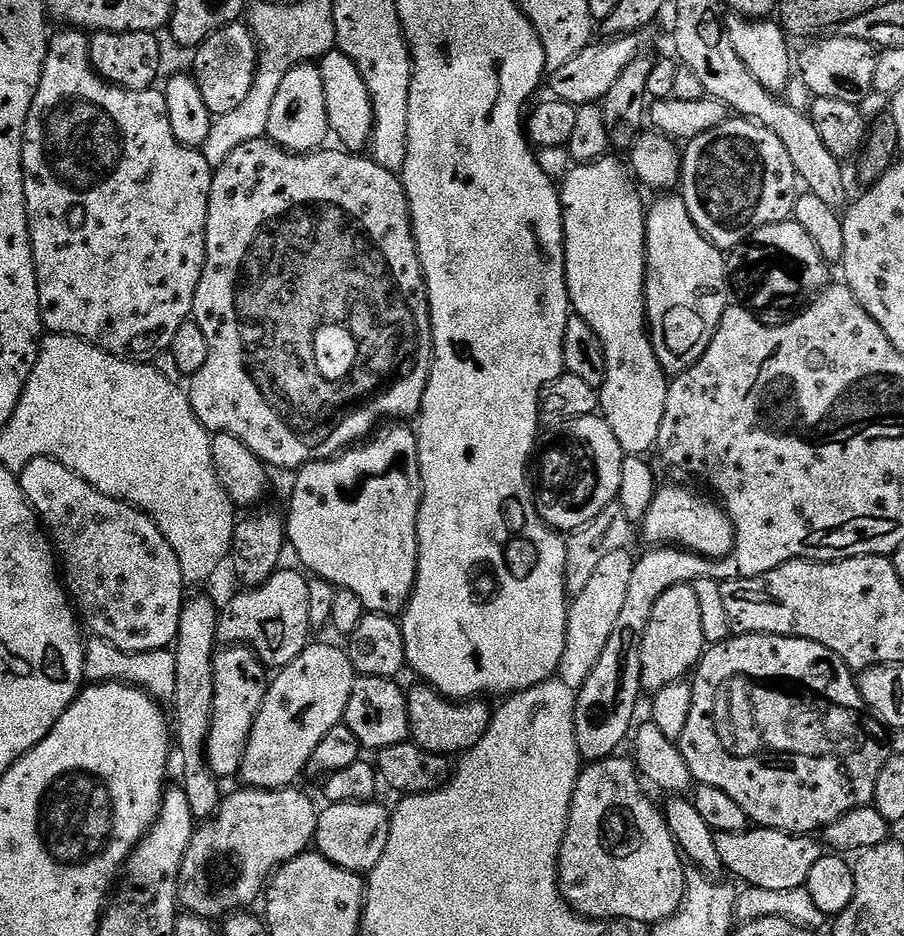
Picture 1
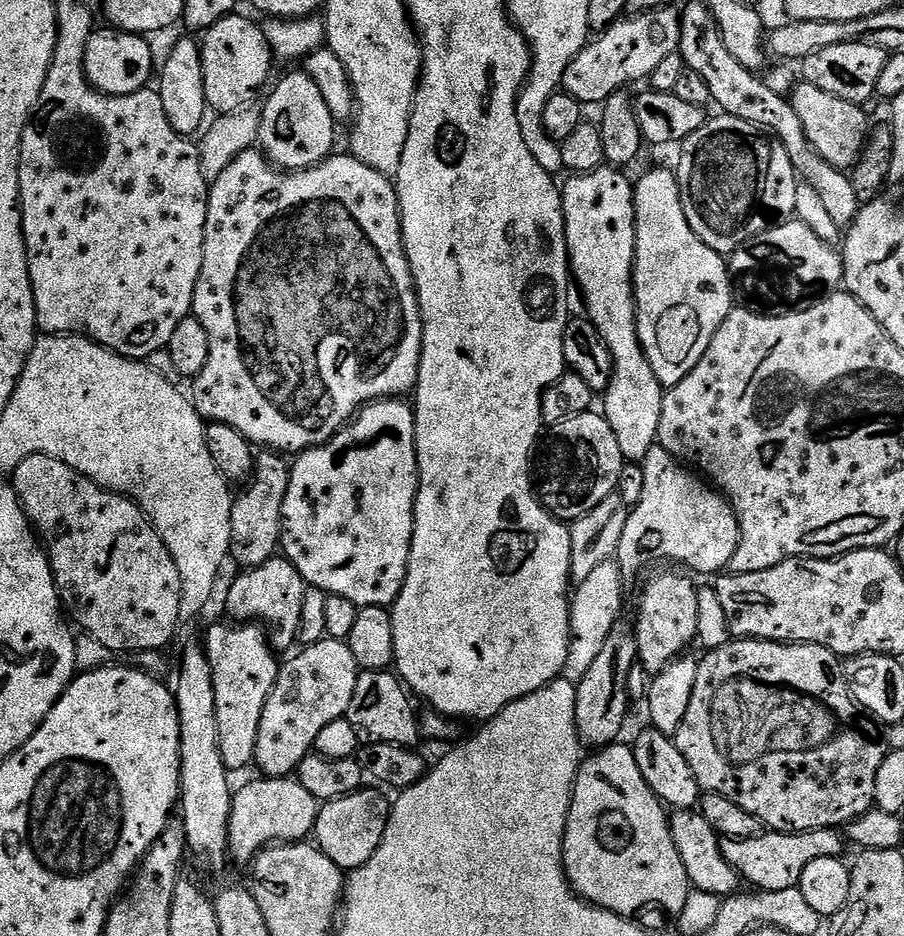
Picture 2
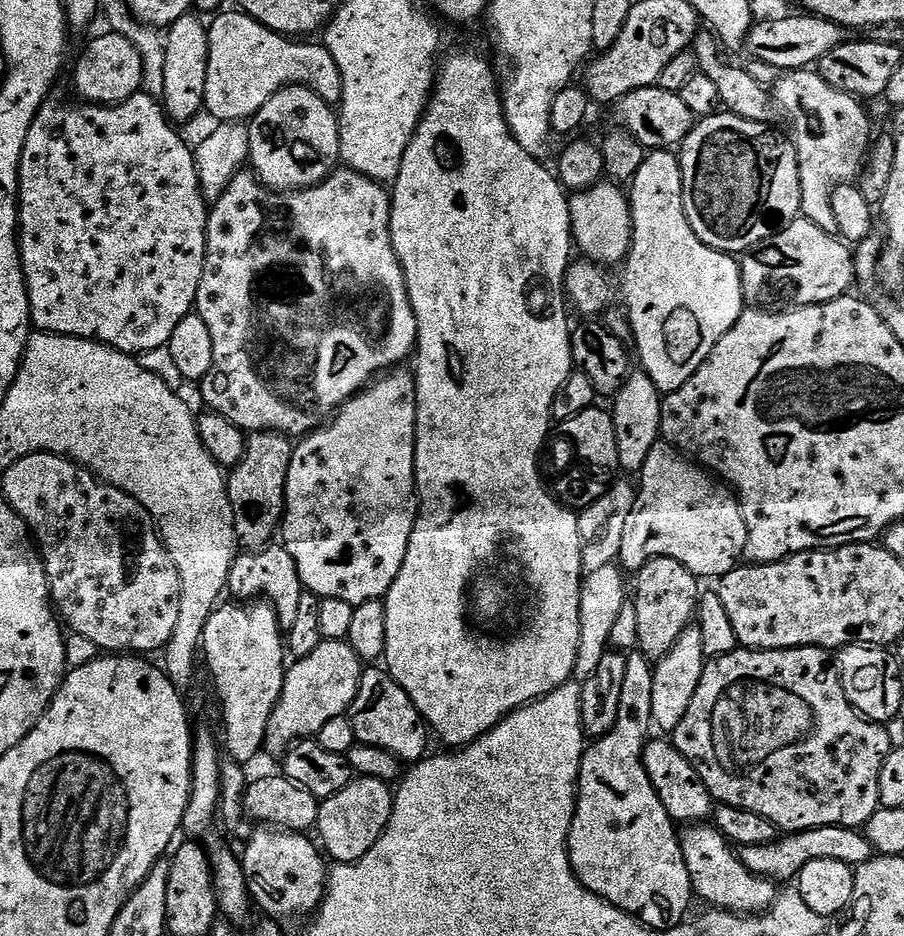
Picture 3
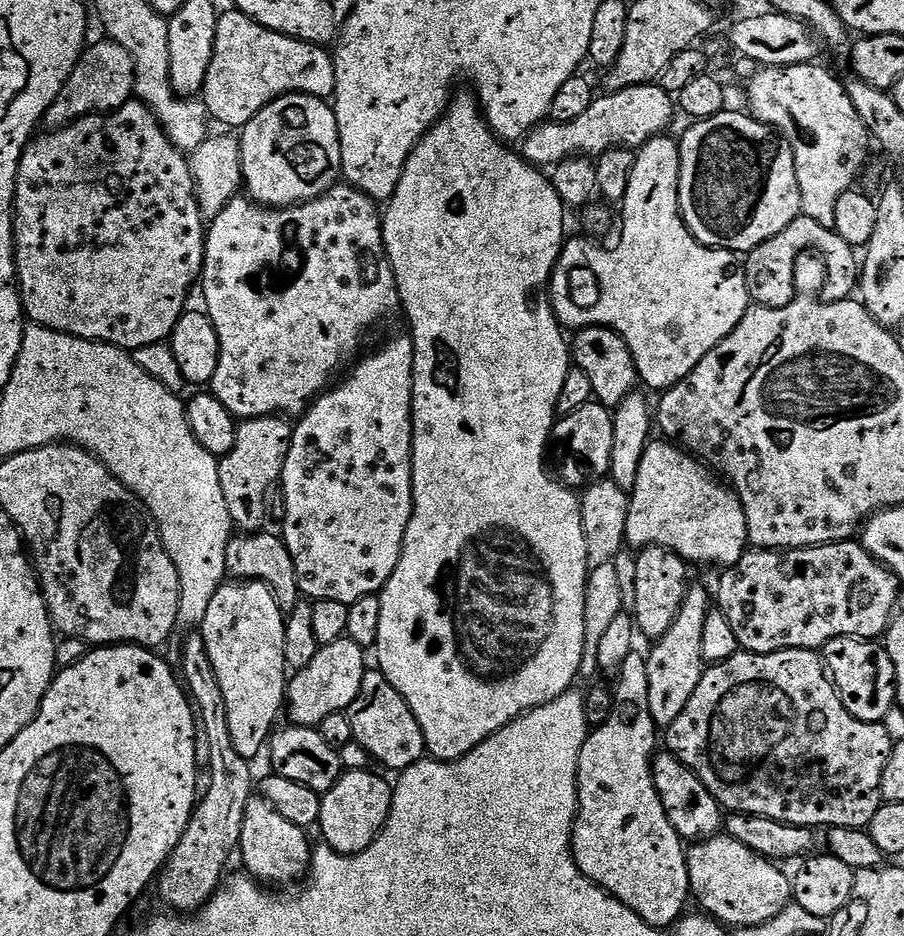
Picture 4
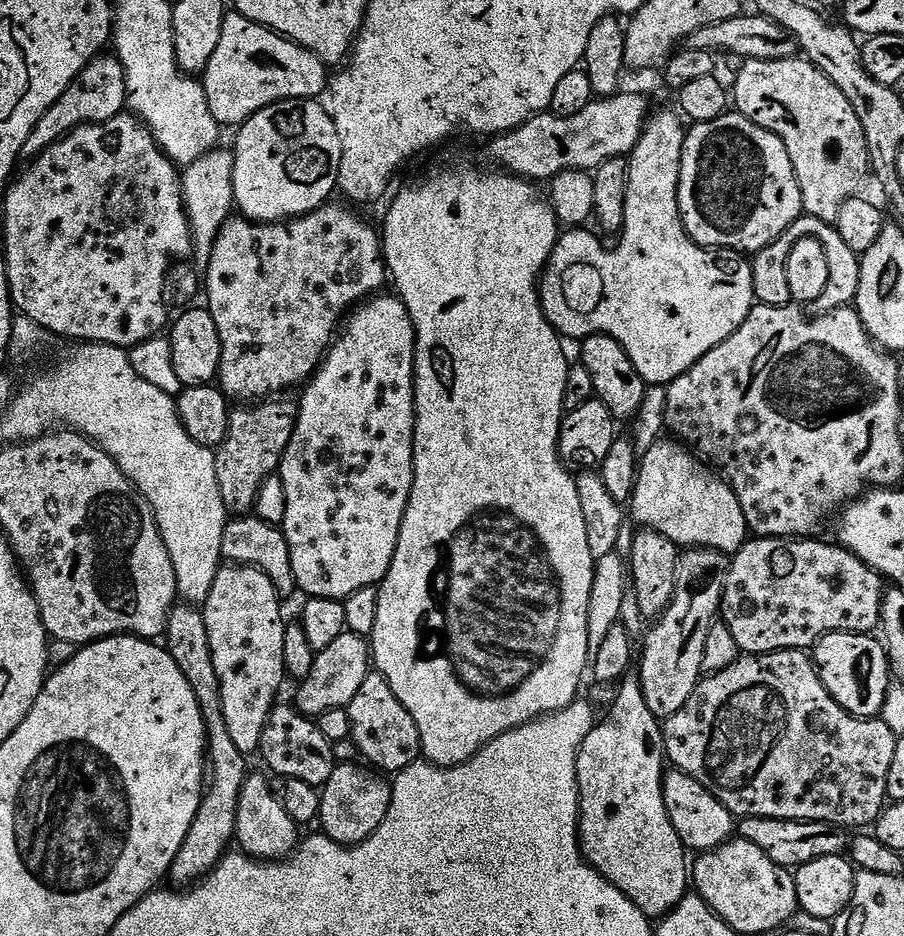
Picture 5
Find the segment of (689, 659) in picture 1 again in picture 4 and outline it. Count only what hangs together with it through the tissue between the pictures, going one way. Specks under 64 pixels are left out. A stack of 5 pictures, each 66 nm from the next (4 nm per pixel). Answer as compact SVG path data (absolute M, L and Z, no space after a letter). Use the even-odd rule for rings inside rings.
M658 545L641 548L635 553L637 578L635 579L635 627L655 642L674 626L678 610L686 598L690 581L687 580L689 565L678 554Z

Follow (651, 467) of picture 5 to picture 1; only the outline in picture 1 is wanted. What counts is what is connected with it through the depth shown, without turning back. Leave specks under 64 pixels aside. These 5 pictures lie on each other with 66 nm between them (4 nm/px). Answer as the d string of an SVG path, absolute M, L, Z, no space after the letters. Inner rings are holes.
M672 484L661 485L657 489L640 529L649 547L678 545L708 559L728 556L735 540L732 523L719 503Z

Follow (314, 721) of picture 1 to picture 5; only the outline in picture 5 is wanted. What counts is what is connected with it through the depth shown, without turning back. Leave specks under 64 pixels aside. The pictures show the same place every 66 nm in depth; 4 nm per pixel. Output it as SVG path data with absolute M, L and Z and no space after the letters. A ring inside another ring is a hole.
M345 630L326 650L316 653L316 661L305 680L299 681L294 704L309 718L319 718L326 710L347 708L358 694L362 682L366 682L370 671L370 644L365 637L355 636Z

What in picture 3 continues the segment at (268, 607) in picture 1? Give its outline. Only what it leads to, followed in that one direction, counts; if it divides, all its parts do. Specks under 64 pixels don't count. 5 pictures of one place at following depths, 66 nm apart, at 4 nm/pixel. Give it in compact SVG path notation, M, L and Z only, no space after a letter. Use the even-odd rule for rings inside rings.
M273 542L267 548L241 551L232 563L228 575L227 591L233 592L237 601L247 602L261 598L267 600L276 612L281 629L284 630L294 626L298 615L298 601L305 590L298 574L298 566L294 566L294 558L290 558L290 554L280 542Z

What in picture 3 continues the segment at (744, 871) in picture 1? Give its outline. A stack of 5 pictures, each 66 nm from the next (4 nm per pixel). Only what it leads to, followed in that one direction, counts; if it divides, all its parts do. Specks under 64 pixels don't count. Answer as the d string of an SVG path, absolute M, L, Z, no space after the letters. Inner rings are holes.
M822 826L805 832L793 832L762 846L740 848L738 855L740 861L755 876L765 876L767 880L781 882L780 880L795 881L806 862L814 862L818 858L834 858L834 862L846 862L855 866L872 859L874 853L863 831L842 826Z

